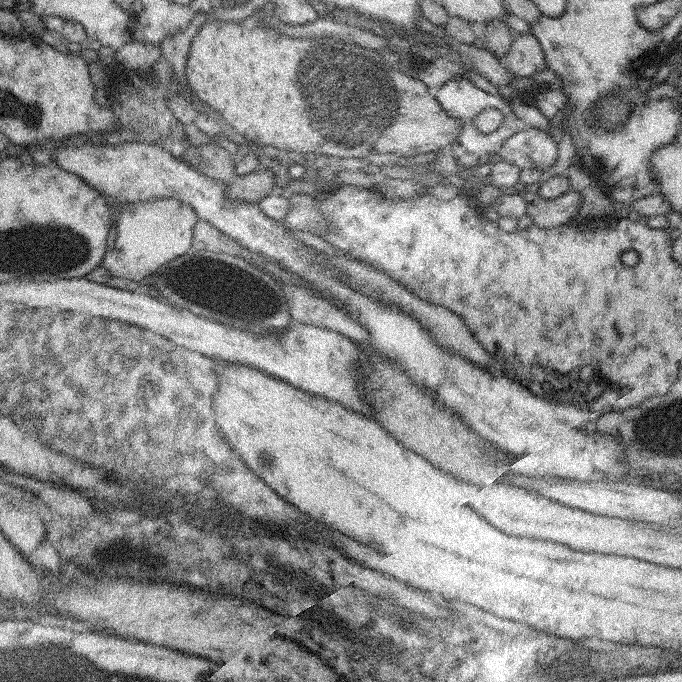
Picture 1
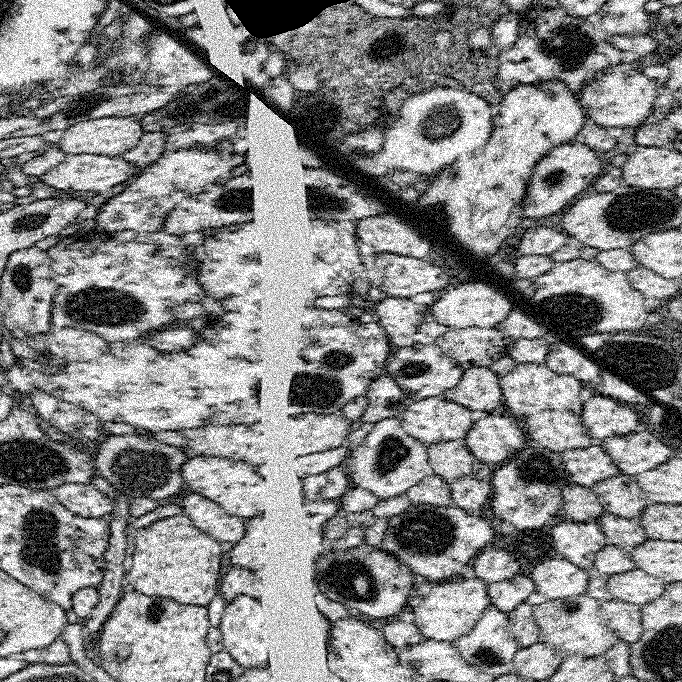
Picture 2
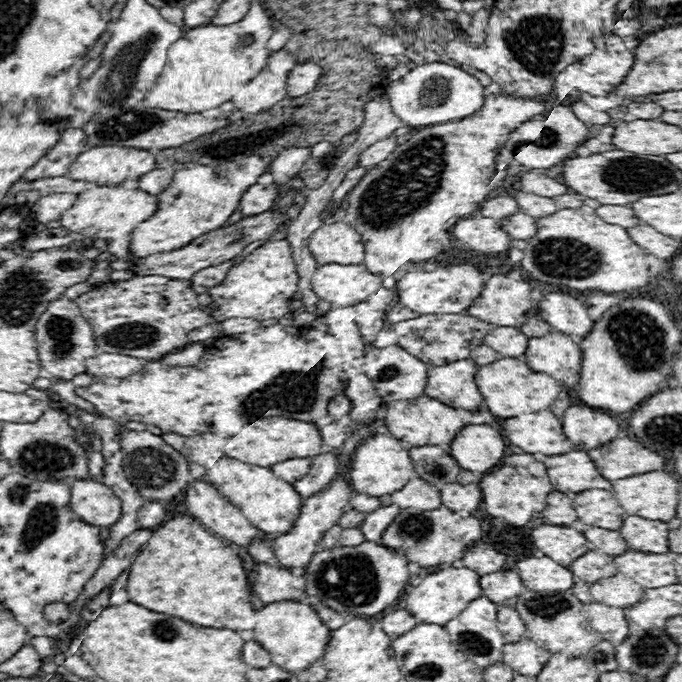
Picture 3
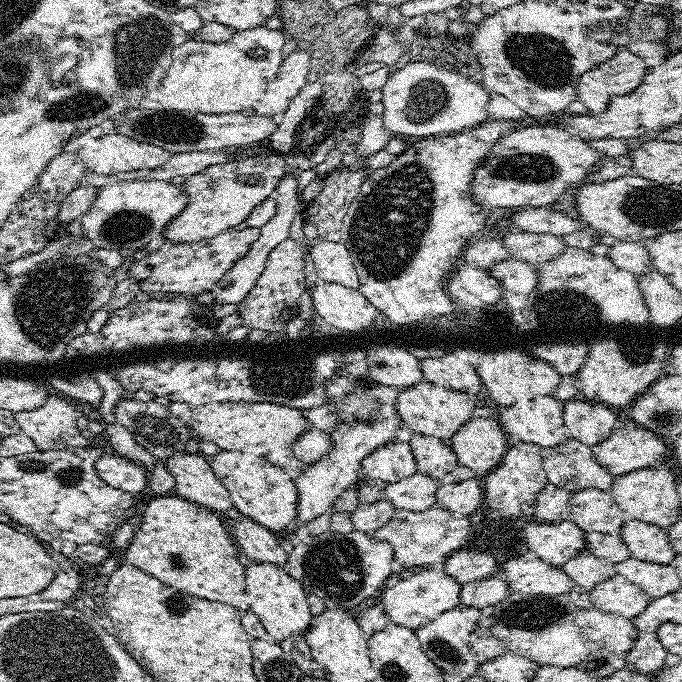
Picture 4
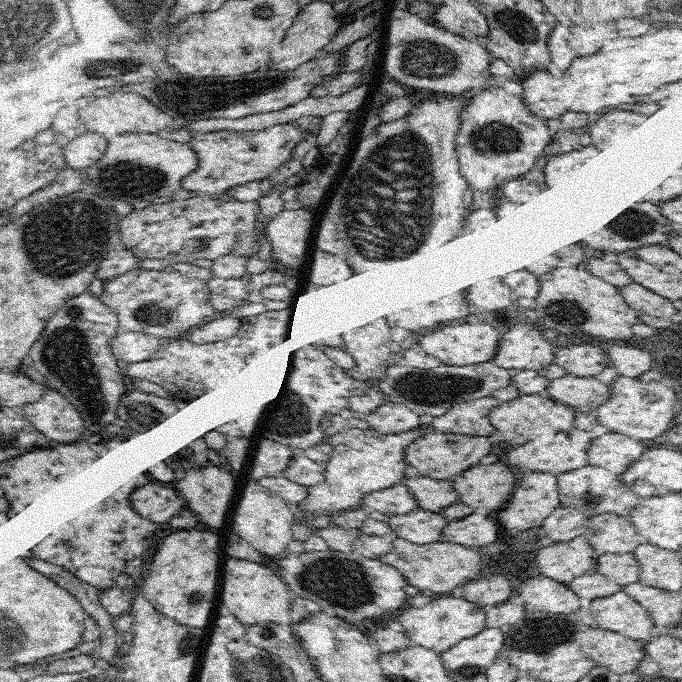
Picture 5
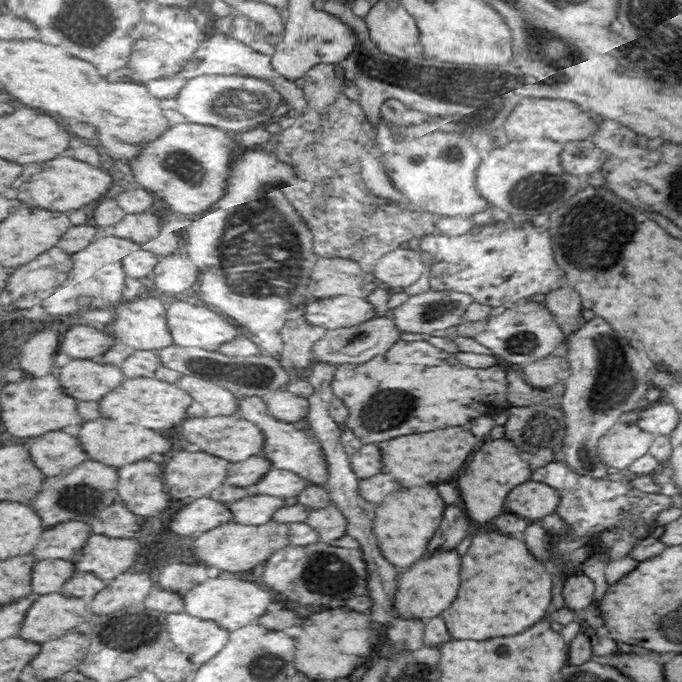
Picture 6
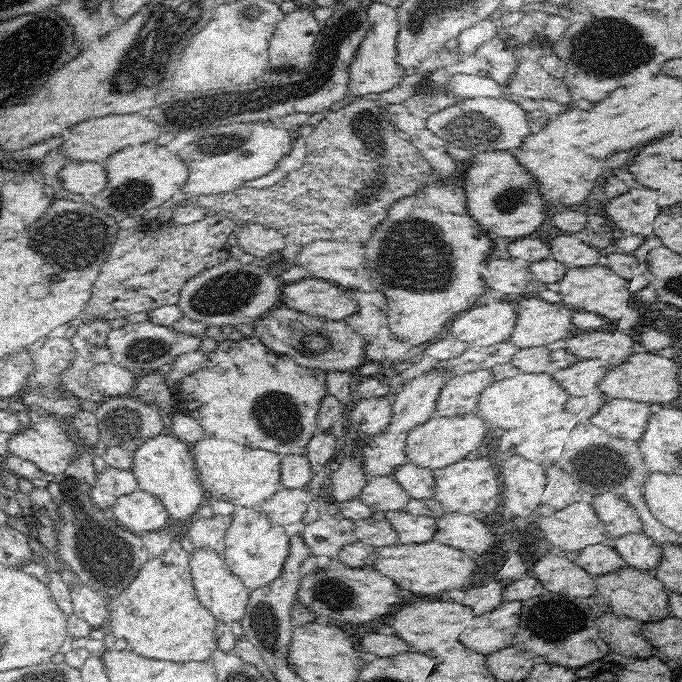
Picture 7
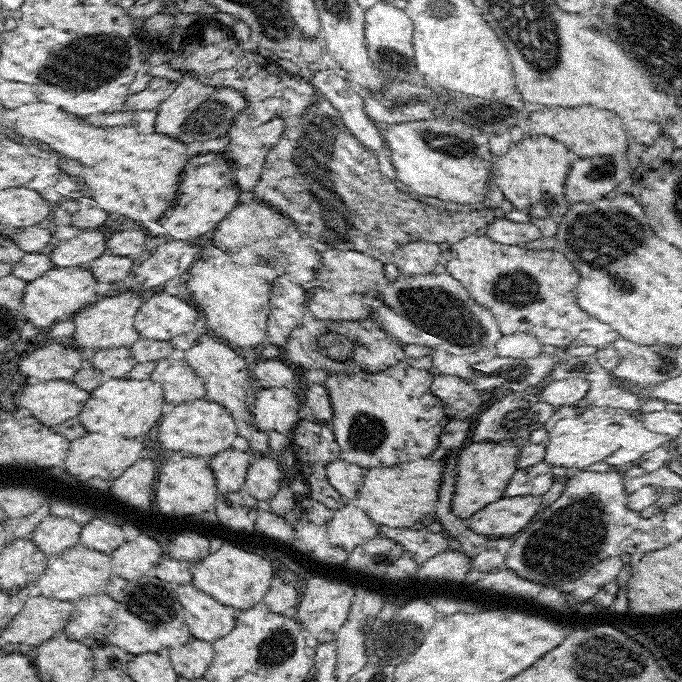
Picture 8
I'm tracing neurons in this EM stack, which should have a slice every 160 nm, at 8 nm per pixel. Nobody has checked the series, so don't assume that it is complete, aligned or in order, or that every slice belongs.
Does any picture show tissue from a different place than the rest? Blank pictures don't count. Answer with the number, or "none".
1

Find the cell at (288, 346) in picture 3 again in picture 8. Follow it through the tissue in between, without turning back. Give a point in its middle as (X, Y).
(373, 421)

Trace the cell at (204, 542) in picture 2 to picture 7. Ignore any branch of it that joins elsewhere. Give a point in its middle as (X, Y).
(160, 612)

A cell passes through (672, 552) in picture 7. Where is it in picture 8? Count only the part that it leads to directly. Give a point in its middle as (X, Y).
(18, 566)

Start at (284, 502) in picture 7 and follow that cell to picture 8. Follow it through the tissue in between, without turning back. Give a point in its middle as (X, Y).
(349, 526)

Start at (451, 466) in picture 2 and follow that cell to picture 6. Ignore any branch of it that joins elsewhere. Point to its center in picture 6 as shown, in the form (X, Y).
(243, 473)

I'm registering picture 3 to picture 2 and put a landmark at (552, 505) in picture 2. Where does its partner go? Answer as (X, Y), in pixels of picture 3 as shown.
(532, 509)

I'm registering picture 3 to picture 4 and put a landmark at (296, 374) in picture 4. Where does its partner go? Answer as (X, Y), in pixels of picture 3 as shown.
(306, 394)

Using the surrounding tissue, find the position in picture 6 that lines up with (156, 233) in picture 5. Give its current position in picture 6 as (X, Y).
(524, 256)

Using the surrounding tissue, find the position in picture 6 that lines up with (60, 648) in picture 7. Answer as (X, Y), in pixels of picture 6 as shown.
(608, 627)

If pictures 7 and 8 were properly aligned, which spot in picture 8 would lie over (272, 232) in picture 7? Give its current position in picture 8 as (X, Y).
(409, 249)

